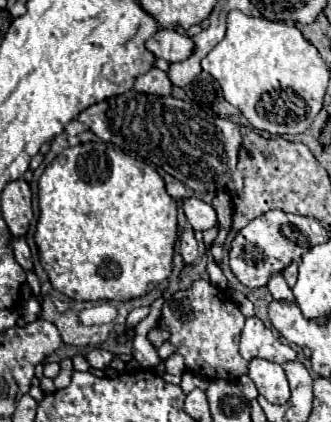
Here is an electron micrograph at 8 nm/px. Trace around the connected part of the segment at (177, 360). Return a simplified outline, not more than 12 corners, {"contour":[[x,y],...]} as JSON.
{"contour":[[172,354],[166,360],[168,374],[184,372],[184,358],[180,354]]}

